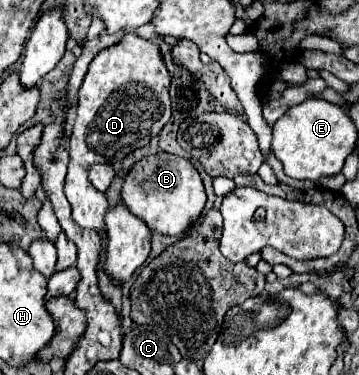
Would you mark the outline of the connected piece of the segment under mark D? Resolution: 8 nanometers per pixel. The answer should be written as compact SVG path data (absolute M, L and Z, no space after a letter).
M136 36L124 38L102 50L88 66L78 94L78 116L68 138L68 174L66 196L72 204L72 218L80 228L104 232L104 214L110 208L102 192L88 180L88 168L96 162L118 162L126 154L144 148L170 120L170 74L162 60L158 44Z

